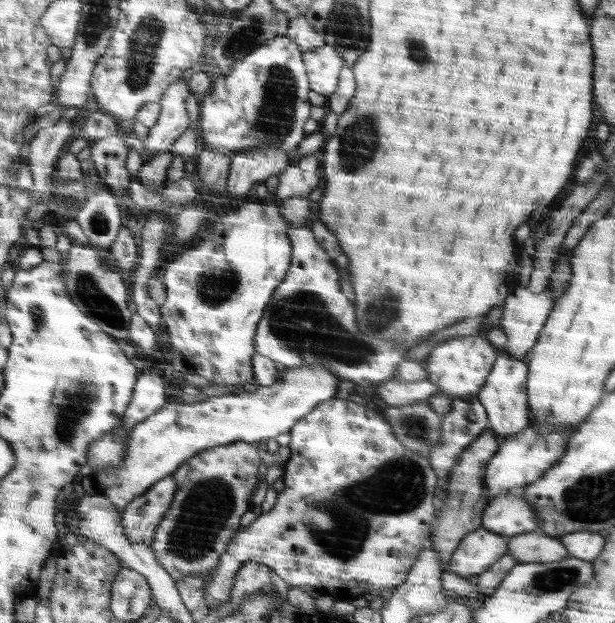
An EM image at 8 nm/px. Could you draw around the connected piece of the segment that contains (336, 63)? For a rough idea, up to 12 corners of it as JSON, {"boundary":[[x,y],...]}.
{"boundary":[[325,44],[303,53],[312,90],[336,93],[343,57]]}

